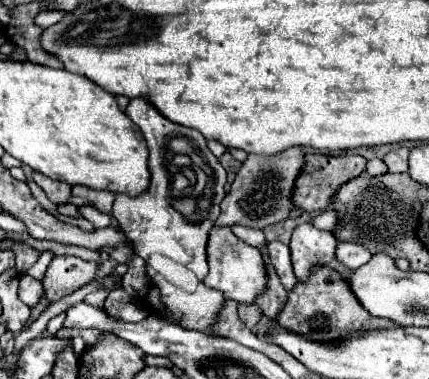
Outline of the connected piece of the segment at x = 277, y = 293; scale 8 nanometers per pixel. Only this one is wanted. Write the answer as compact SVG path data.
M264 250L262 256L264 256L264 262L266 262L270 280L268 280L268 290L260 296L260 300L256 300L256 304L260 306L262 314L264 314L268 320L276 320L278 314L282 312L282 308L284 308L284 302L288 300L288 294L284 292L284 288L282 288L282 284L280 284L280 278L276 276L274 268L270 266L270 260L268 260L266 250Z

